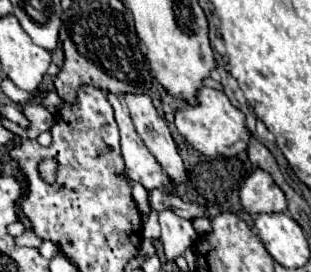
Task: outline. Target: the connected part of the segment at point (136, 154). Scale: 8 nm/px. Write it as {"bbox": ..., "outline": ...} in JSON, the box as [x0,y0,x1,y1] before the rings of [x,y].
{"bbox":[107,94,171,194],"outline":[[[107,94],[107,100],[115,110],[115,120],[121,132],[121,156],[125,162],[125,174],[135,182],[141,182],[147,190],[159,188],[169,194],[171,180],[163,172],[163,168],[159,168],[159,162],[147,150],[143,140],[139,140],[139,134],[135,132],[135,126],[121,98],[115,94]]]}

